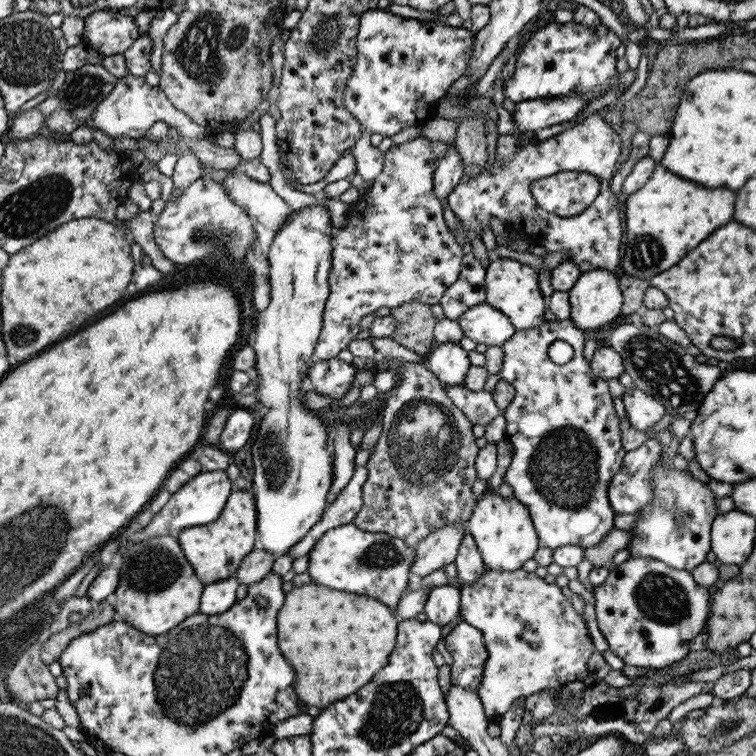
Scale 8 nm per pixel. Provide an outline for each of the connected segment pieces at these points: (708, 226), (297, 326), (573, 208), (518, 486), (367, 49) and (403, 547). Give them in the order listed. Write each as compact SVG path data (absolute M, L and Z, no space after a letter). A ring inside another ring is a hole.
M660 164L640 190L624 197L621 205L625 207L626 214L626 246L619 271L621 275L642 280L650 280L659 272L672 268L692 248L708 238L708 234L728 224L732 220L736 200L732 190L696 186L664 170Z
M320 204L318 206L311 206L310 208L303 208L302 210L294 211L290 214L290 217L286 219L286 223L282 225L280 231L276 233L276 236L273 239L271 244L270 251L267 255L267 260L269 260L269 281L270 281L270 303L264 308L264 310L258 312L256 316L256 322L254 326L256 328L253 330L251 336L251 345L254 349L256 355L256 372L258 374L257 382L258 388L256 390L256 404L262 404L268 412L264 414L260 424L258 424L258 434L257 438L250 440L250 456L252 456L252 464L254 469L253 477L253 488L257 496L257 508L260 509L258 512L258 529L259 533L257 535L256 546L258 548L264 549L265 551L271 552L276 557L280 555L286 555L286 552L294 544L300 542L304 536L308 535L310 530L318 523L321 522L322 514L325 514L326 510L326 496L330 492L330 486L332 486L332 458L328 454L328 446L326 446L326 428L322 424L322 419L317 417L312 413L312 411L306 407L303 403L302 396L300 396L300 386L302 386L302 380L307 377L309 369L312 367L312 356L313 352L316 350L318 339L321 336L322 326L322 310L325 310L325 303L329 300L329 295L331 290L329 288L329 276L330 271L333 266L333 245L334 240L333 235L335 233L335 228L333 226L333 213L329 212L329 208L325 208L325 204Z
M562 170L532 185L534 200L546 212L561 218L578 216L600 191L600 179L587 172Z
M559 320L557 322L544 321L544 324L541 324L541 327L516 331L511 337L510 340L507 340L501 347L504 351L504 360L502 370L498 371L496 374L489 374L487 376L484 390L492 393L496 388L496 384L500 380L505 380L514 387L514 397L511 402L504 410L503 415L506 418L506 437L512 444L512 461L511 464L506 469L506 473L503 477L503 483L506 483L512 490L513 495L517 499L526 505L528 512L530 513L530 518L533 520L534 528L536 529L539 546L548 547L548 548L558 548L559 546L582 546L584 549L586 547L593 547L595 544L598 544L604 538L604 535L607 535L612 531L614 526L614 517L616 516L612 505L610 504L608 498L608 487L611 481L611 478L622 468L625 454L627 453L622 447L622 442L620 441L620 423L618 419L618 412L614 407L612 402L612 395L608 390L608 383L601 378L594 376L594 373L591 370L588 360L582 354L584 350L584 343L586 338L584 337L584 331L580 330L577 326L574 326L574 323L568 320ZM556 340L563 340L568 342L572 348L574 348L574 356L570 362L566 364L555 364L550 360L548 356L548 347L552 342Z
M370 9L362 13L357 34L357 63L350 75L348 87L345 89L345 106L350 114L354 116L364 132L370 134L381 134L384 138L394 136L402 129L415 126L421 128L433 115L438 102L447 95L450 86L456 82L460 76L465 74L469 68L469 57L474 42L474 31L470 27L451 27L446 23L430 19L406 19L403 16L395 15L394 12L386 9Z
M353 523L328 530L308 554L308 575L312 583L365 595L386 604L398 616L398 602L407 593L415 548L383 532L366 532Z

